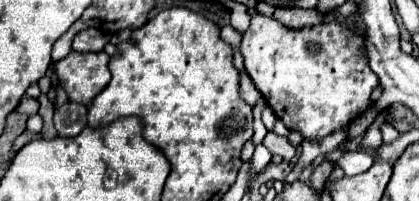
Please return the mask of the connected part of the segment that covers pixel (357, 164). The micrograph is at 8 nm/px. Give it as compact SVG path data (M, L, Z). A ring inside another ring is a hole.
M345 152L339 160L335 160L334 168L341 167L347 176L369 170L373 164L373 156L367 152Z

